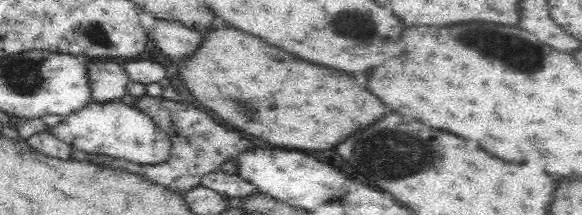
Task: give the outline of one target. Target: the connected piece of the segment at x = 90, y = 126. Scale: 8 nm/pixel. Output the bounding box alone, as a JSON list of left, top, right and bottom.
[16,100,171,165]

